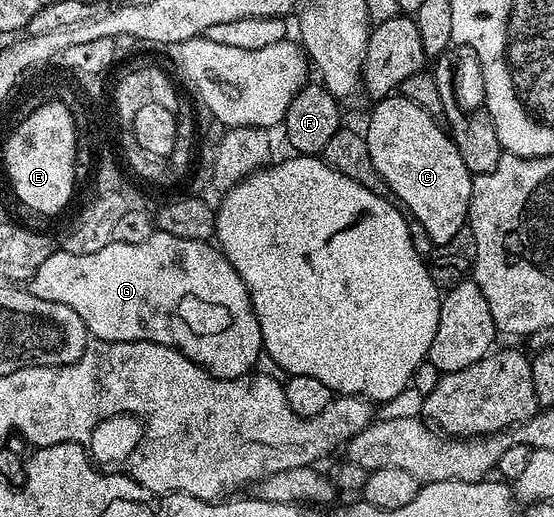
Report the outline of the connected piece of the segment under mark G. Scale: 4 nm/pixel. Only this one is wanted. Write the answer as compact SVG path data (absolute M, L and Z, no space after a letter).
M157 230L143 244L123 244L122 242L110 242L109 246L100 248L97 252L81 255L72 249L54 249L51 254L45 256L41 262L36 263L31 279L31 292L43 300L51 300L59 304L67 304L85 322L85 328L94 339L102 342L154 342L160 346L170 346L173 350L180 350L195 363L215 378L242 378L256 367L257 358L263 353L261 344L261 329L257 314L253 311L253 302L249 299L249 290L243 284L239 272L225 259L224 254L216 245L199 240L187 240L183 236L171 236L167 232Z

